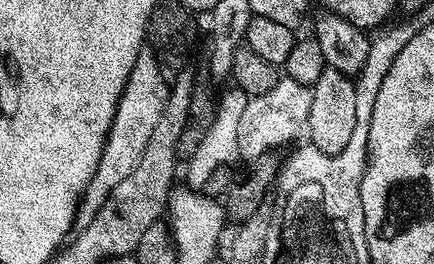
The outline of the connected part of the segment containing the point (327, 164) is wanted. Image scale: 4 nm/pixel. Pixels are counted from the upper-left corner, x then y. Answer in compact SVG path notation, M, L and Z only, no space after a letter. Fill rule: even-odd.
M404 20L401 24L390 24L371 37L370 52L366 54L366 62L355 77L356 121L354 122L354 134L350 134L350 142L346 142L346 146L333 156L318 150L310 142L304 142L304 145L289 160L287 157L283 161L278 175L278 187L274 192L274 203L270 210L278 210L278 206L290 206L290 202L292 202L294 206L298 206L299 212L316 209L320 214L326 214L326 220L348 222L350 228L363 229L364 215L362 214L360 187L368 165L368 135L370 134L370 114L374 114L374 98L378 98L378 86L382 86L382 78L386 78L386 70L390 70L390 66L394 62L394 58L398 58L402 46L406 46L406 42L410 42L410 38L414 38L414 34L418 30L418 24L412 20ZM306 184L318 186L320 198L298 200L300 190L304 190Z

